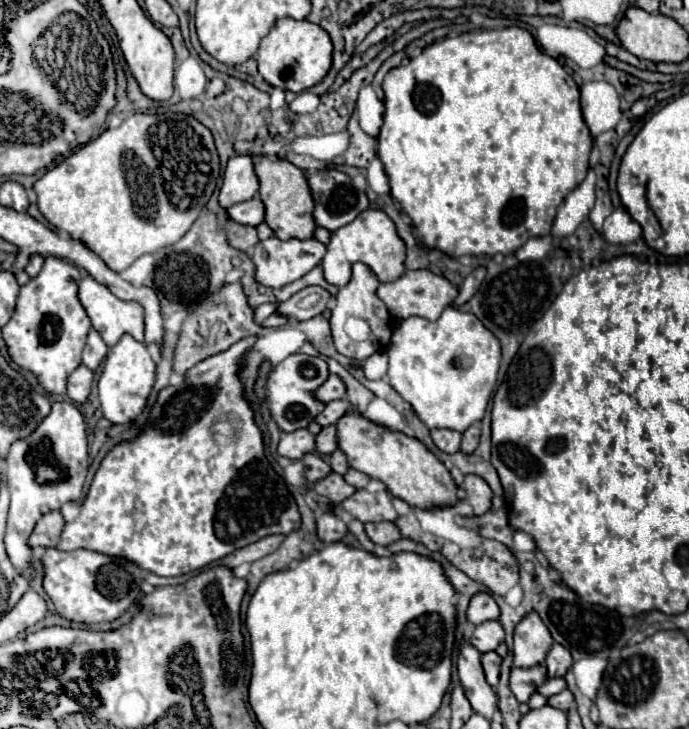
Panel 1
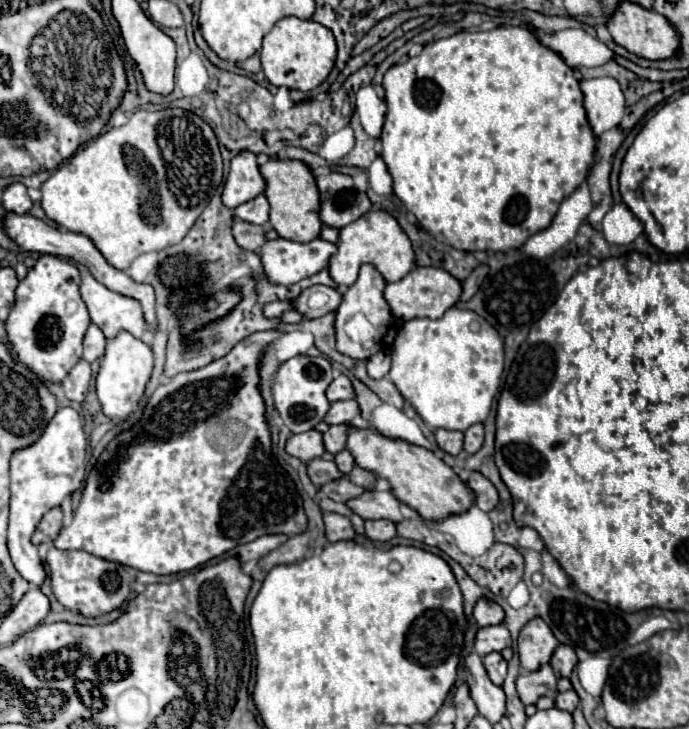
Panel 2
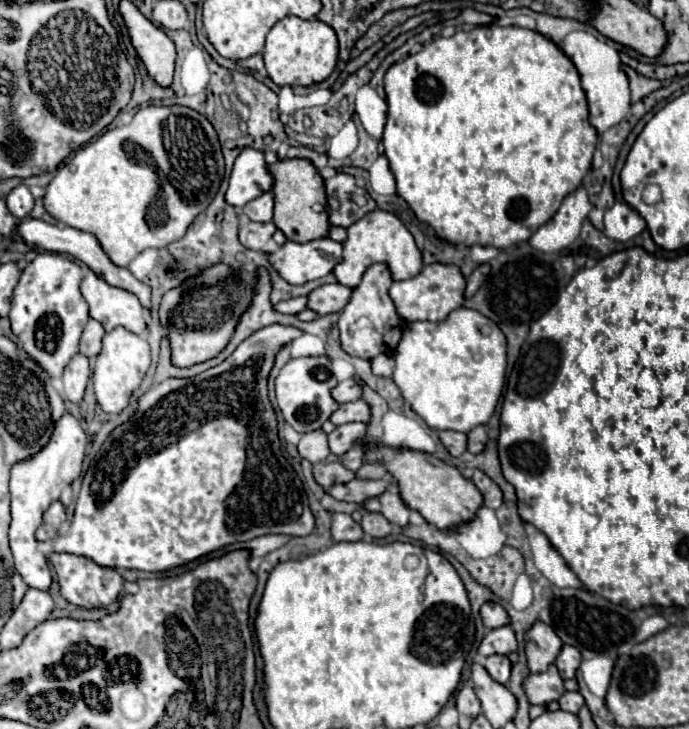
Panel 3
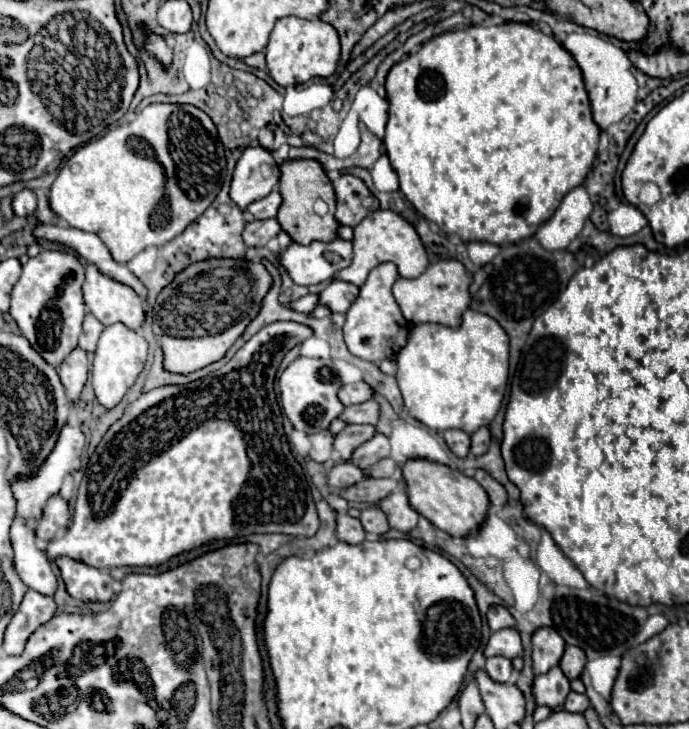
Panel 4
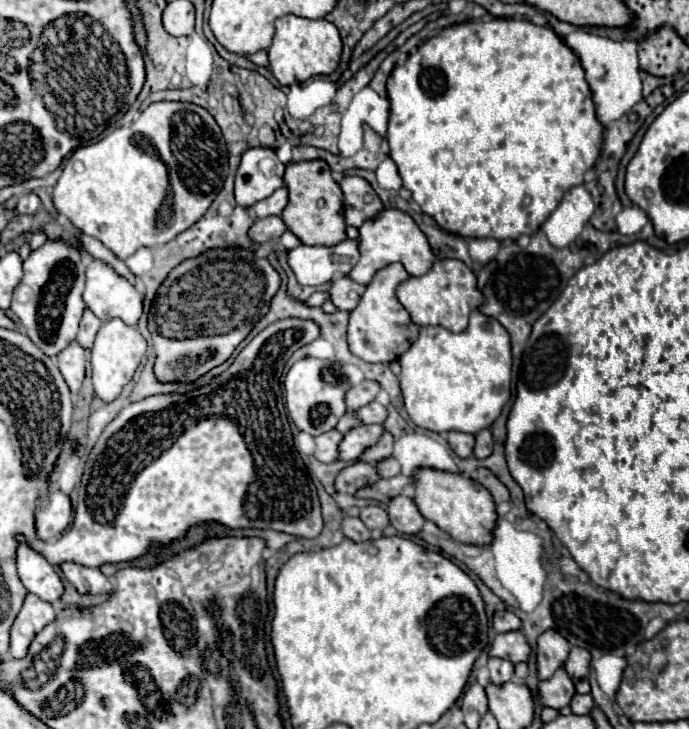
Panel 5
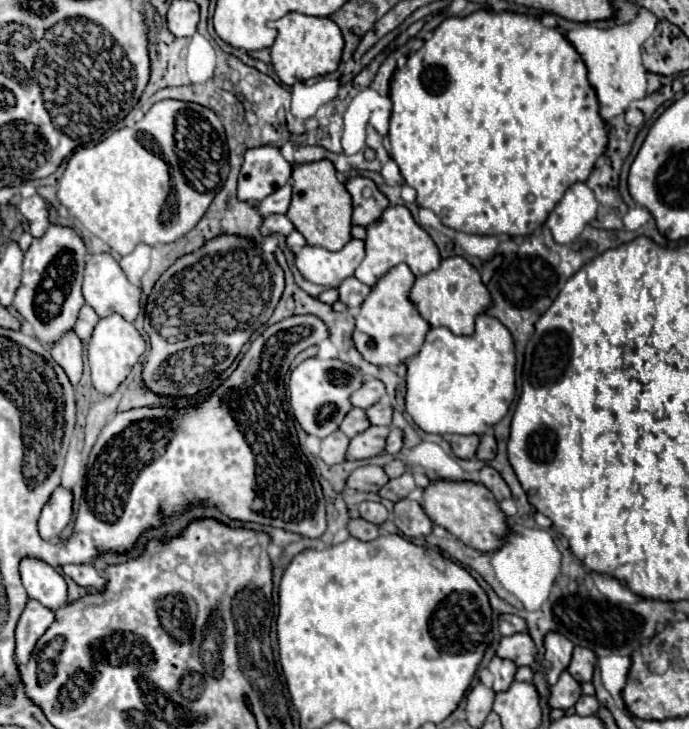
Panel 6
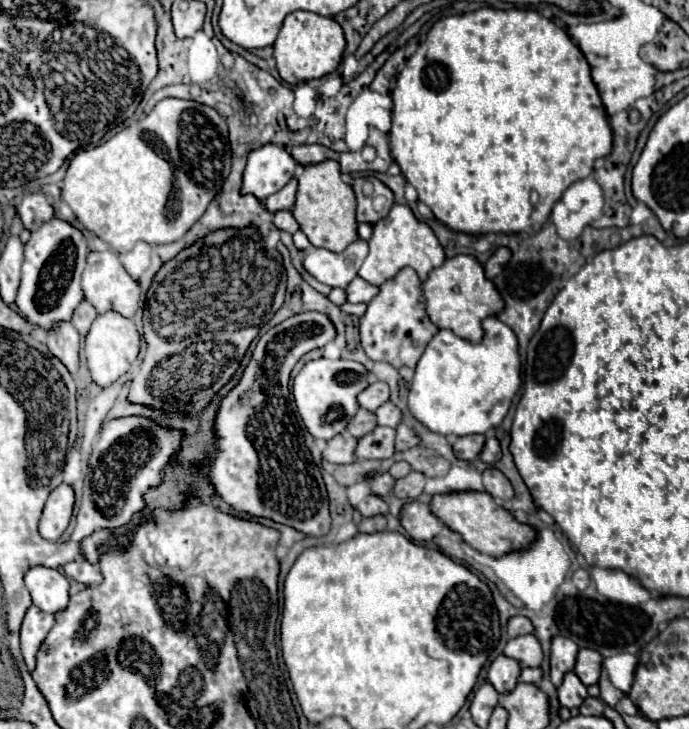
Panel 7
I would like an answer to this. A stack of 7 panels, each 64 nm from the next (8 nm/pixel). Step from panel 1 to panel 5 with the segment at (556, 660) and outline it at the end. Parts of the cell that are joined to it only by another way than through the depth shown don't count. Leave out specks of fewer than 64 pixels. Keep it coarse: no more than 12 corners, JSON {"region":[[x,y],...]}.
{"region":[[574,646],[564,664],[572,680],[586,680],[588,650]]}

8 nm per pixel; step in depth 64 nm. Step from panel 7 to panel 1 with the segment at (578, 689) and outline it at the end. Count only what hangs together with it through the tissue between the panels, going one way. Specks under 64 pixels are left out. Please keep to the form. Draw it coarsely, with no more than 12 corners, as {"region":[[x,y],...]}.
{"region":[[546,666],[512,668],[510,688],[518,702],[548,680]]}

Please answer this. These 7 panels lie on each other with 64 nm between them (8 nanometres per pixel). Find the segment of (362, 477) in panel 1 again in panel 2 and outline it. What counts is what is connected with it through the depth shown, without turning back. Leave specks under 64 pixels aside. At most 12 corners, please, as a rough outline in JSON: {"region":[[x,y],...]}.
{"region":[[354,468],[348,478],[354,484],[372,484],[378,476],[372,470]]}

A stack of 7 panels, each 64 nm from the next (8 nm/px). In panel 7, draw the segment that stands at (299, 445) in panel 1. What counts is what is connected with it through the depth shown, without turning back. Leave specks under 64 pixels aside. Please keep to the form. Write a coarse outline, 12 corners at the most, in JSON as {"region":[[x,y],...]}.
{"region":[[344,434],[328,440],[324,460],[354,462],[358,438]]}

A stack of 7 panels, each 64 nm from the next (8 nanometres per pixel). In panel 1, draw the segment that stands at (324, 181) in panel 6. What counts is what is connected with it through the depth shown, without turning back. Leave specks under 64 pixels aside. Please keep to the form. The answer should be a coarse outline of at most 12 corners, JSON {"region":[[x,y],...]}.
{"region":[[288,160],[256,164],[266,224],[280,240],[316,230],[304,172]]}

